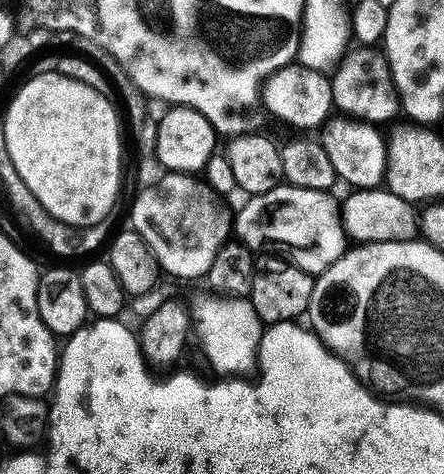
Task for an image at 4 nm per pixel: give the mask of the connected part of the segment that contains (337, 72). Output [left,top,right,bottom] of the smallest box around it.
[330,45,401,125]

